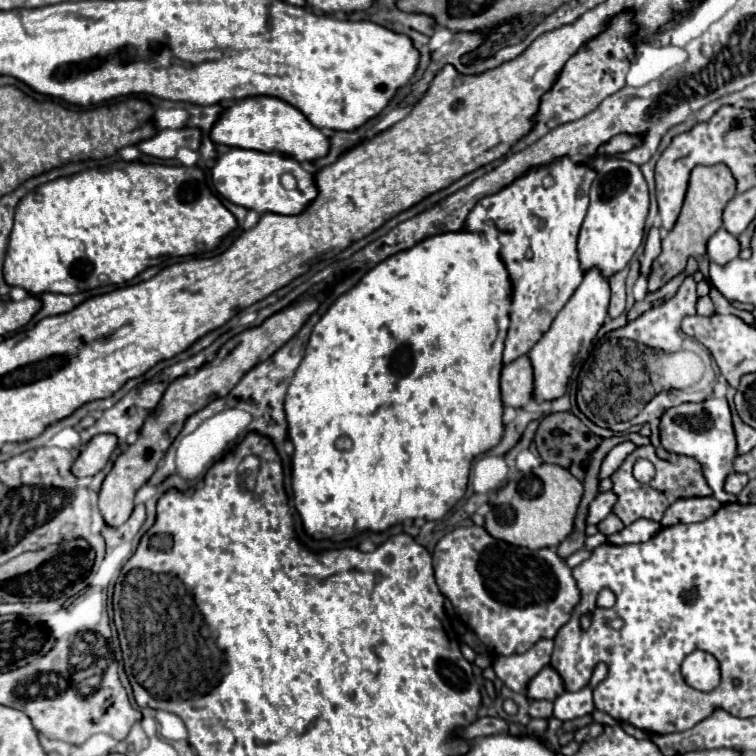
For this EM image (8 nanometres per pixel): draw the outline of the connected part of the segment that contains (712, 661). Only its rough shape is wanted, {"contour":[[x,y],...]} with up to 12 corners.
{"contour":[[696,650],[684,658],[688,686],[708,692],[720,684],[718,660]]}

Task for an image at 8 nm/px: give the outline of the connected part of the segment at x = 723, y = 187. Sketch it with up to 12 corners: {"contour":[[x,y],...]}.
{"contour":[[726,164],[694,166],[676,226],[662,240],[650,292],[696,258],[708,280],[706,242],[736,196]]}

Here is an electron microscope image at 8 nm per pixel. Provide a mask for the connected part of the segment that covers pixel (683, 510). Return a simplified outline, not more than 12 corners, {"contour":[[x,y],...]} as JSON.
{"contour":[[714,498],[676,500],[662,526],[702,522],[722,504]]}

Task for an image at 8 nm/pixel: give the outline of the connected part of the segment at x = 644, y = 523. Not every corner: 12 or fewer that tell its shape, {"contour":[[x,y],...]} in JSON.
{"contour":[[636,520],[608,536],[610,544],[646,542],[660,530],[658,522]]}

